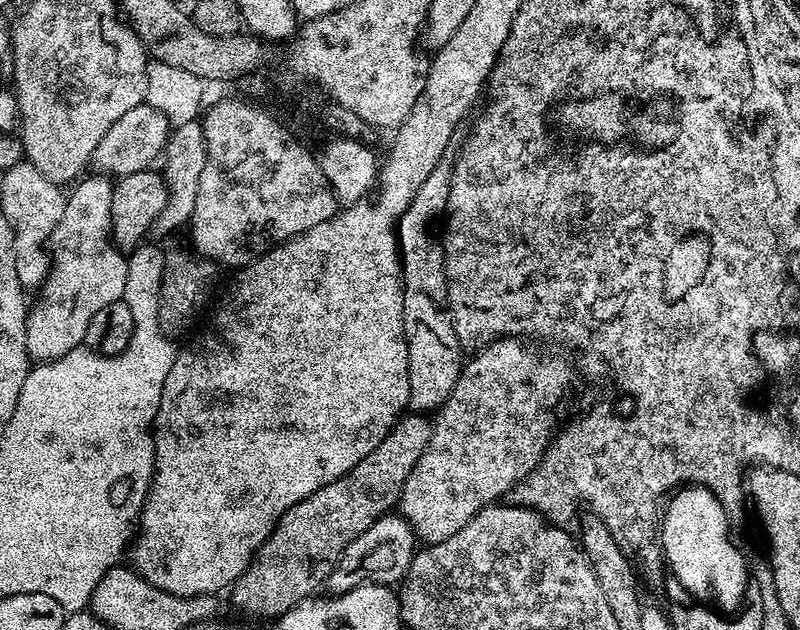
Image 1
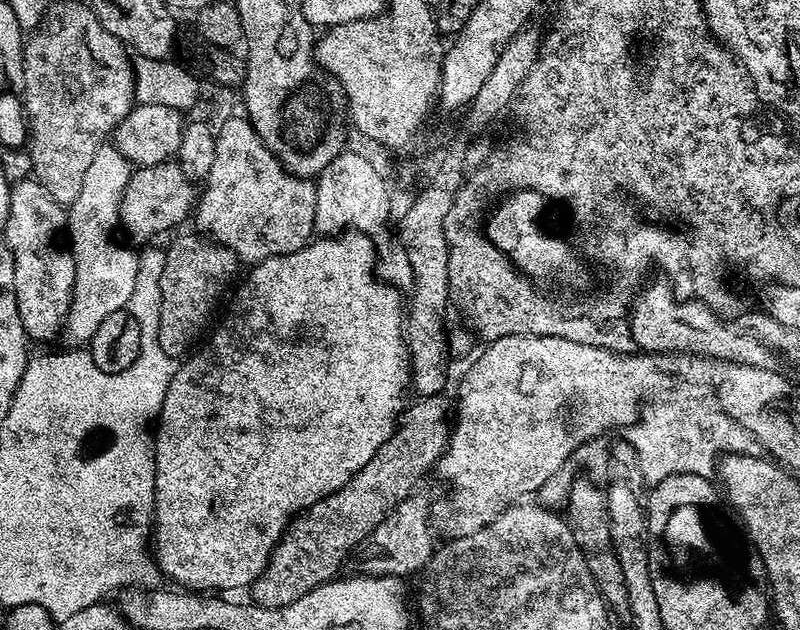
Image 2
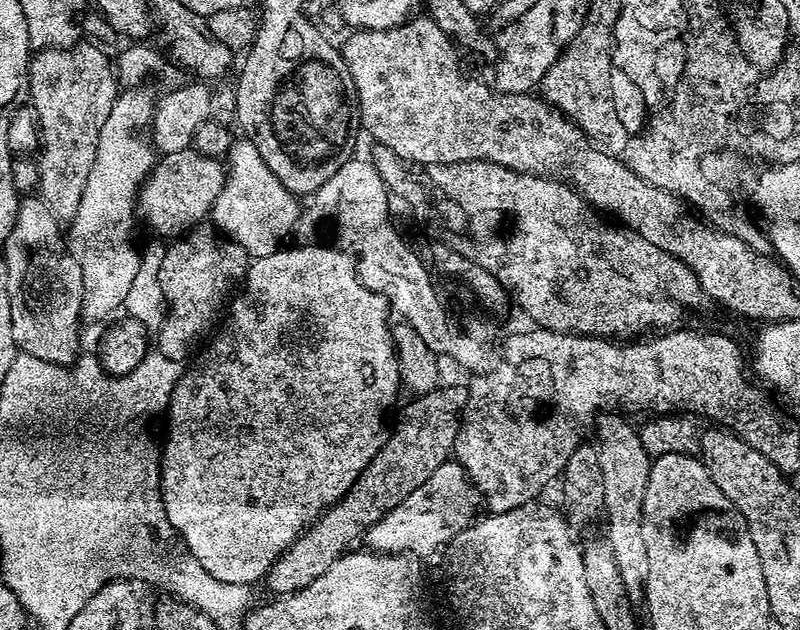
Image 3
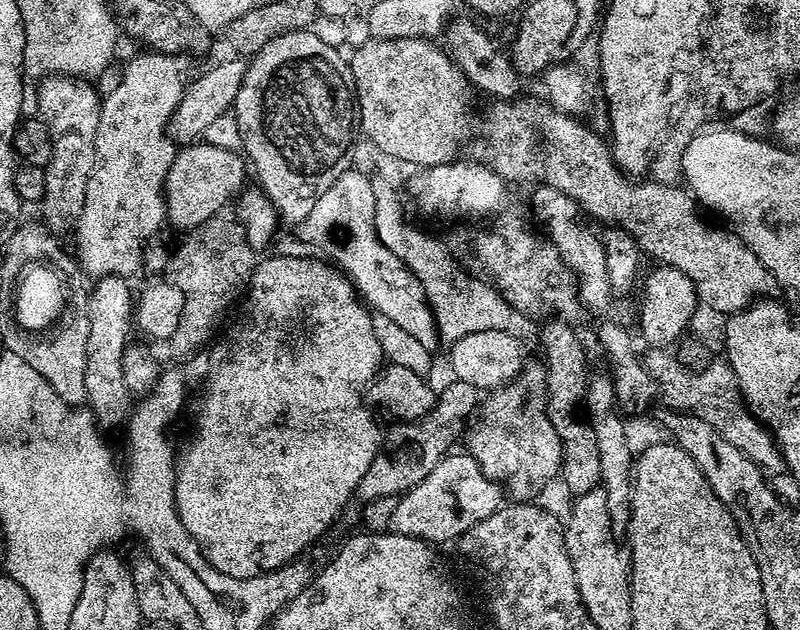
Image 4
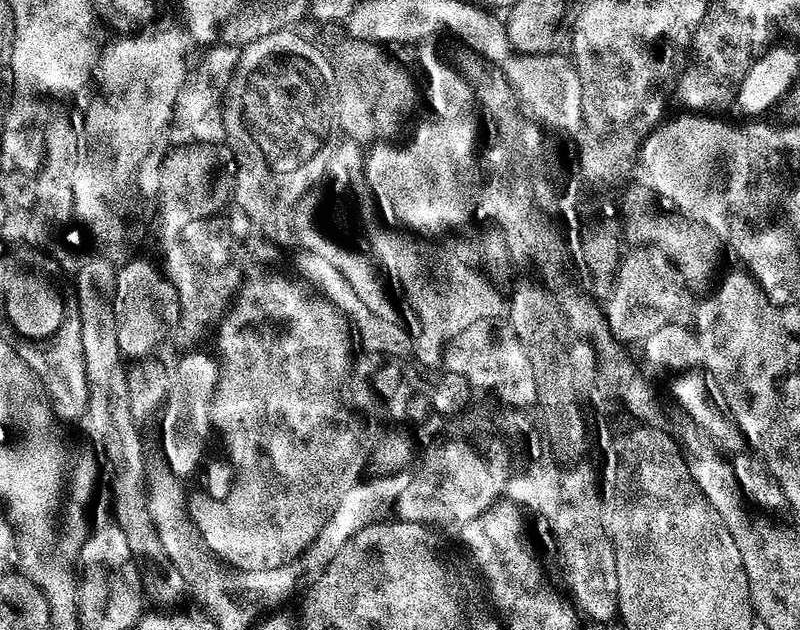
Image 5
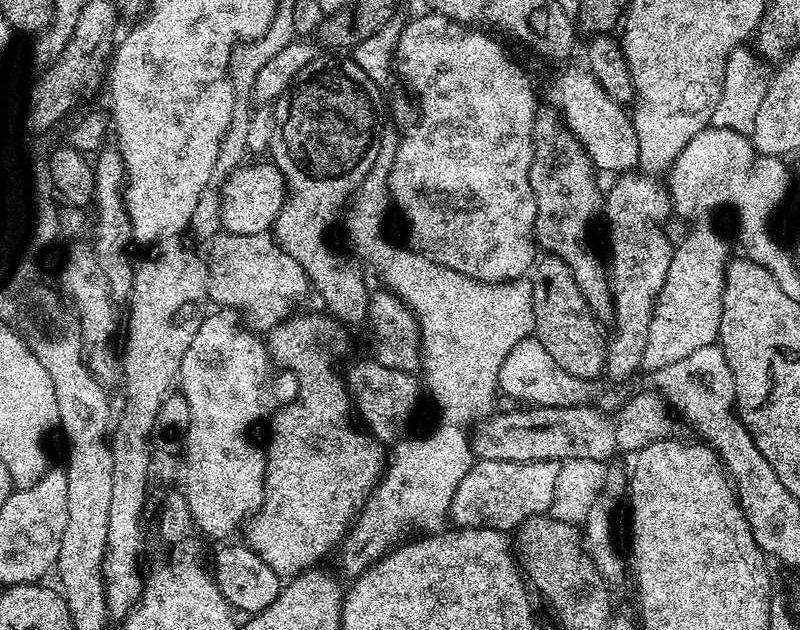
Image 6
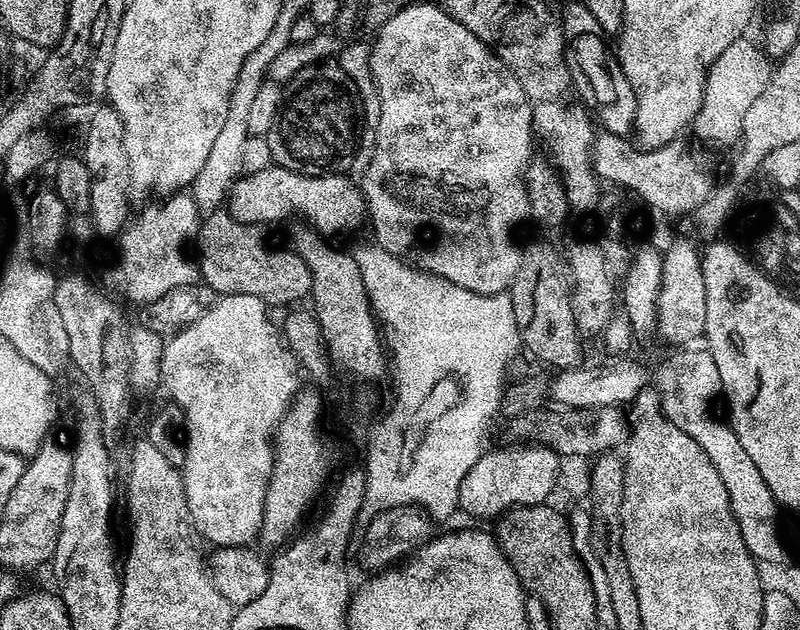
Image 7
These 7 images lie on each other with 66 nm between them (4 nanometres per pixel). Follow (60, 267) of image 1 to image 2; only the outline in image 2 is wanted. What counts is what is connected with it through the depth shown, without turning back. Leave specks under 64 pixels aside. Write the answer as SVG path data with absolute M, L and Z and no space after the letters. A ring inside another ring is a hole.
M101 150L94 154L94 162L90 162L90 166L86 170L86 178L82 178L82 190L78 190L78 198L74 198L74 202L67 209L66 212L66 237L68 236L67 247L70 249L72 254L72 261L76 267L76 273L74 274L74 286L72 287L72 301L70 302L70 310L66 314L64 319L64 327L62 329L62 339L64 338L68 346L84 346L87 345L94 338L94 330L98 330L98 325L107 317L109 314L115 312L123 312L130 305L130 294L134 294L134 277L138 275L138 255L135 251L131 252L127 248L127 243L119 244L116 241L116 232L118 236L118 229L120 228L120 196L124 193L126 188L126 182L132 176L134 171L133 165L115 150Z

